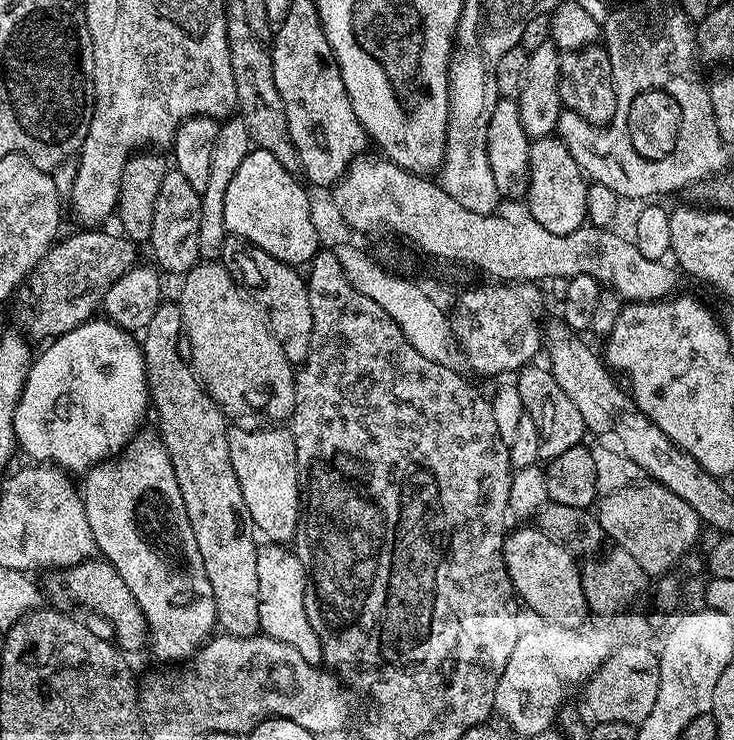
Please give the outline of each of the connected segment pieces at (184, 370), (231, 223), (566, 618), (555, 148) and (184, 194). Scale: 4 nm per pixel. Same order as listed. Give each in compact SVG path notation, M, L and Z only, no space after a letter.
M165 300L161 301L154 317L142 331L141 352L144 356L144 368L147 370L150 402L154 407L154 414L156 412L158 416L156 428L174 466L178 490L182 490L182 502L186 502L186 518L190 518L192 523L194 538L198 542L198 554L202 554L206 578L210 578L210 590L214 590L219 631L230 636L255 636L260 632L256 561L258 540L253 529L246 523L246 502L242 498L238 474L234 474L234 466L230 462L230 428L229 425L226 426L227 415L197 379L185 355L178 352L177 340L179 342L182 333L179 305L175 301Z
M253 147L246 162L238 166L238 174L230 178L230 186L226 189L224 221L231 235L250 241L284 264L301 266L307 265L321 251L322 244L316 233L316 224L312 221L309 189L296 179L293 173L286 170L286 166L282 166L282 162L278 162L278 158L274 158L274 154Z
M520 526L517 532L509 531L505 535L504 562L523 607L525 604L530 611L537 612L541 621L563 628L579 628L589 619L590 609L582 590L577 557L558 546L558 542L550 542L534 526Z
M555 135L532 140L528 145L528 200L527 215L538 226L550 230L550 234L574 234L574 230L585 227L587 214L587 190L589 181L583 170L574 162L570 150Z
M170 170L162 178L158 198L154 202L154 230L150 230L150 247L155 267L161 273L173 272L184 275L192 267L201 263L198 230L202 226L202 202L200 193L186 182L181 172Z

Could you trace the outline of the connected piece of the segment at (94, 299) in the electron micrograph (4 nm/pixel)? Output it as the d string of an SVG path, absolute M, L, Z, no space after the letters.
M104 230L80 231L84 232L76 232L73 236L66 237L65 240L64 237L57 239L56 243L49 248L48 253L40 259L40 263L36 265L32 275L26 281L26 289L28 288L29 294L32 295L32 304L36 308L29 310L24 324L28 327L27 335L33 341L44 339L47 341L49 338L61 336L82 326L89 318L95 317L101 311L104 295L114 282L117 282L118 278L122 278L127 271L138 264L137 245L123 235L111 236L108 232L100 232Z

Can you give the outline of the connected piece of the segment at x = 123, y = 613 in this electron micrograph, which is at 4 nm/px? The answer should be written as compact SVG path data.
M93 558L83 560L80 564L75 564L69 568L52 570L47 573L48 581L43 581L42 592L45 597L56 600L60 592L68 600L77 600L84 608L89 608L96 616L101 616L106 623L112 627L111 635L117 648L125 653L136 652L140 647L145 647L148 640L148 623L134 598L130 594L130 586L122 579L122 574L114 570L114 566L109 560L103 558Z

